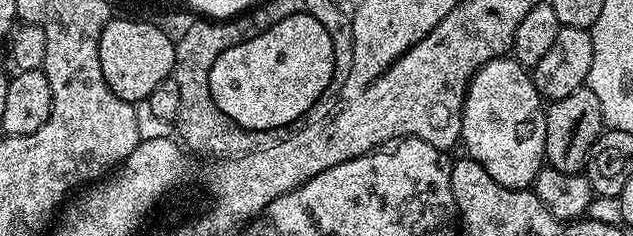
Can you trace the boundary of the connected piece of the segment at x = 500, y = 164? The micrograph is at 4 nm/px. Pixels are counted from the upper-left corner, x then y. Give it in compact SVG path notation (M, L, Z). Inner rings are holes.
M505 56L503 58L495 58L487 62L481 70L476 72L468 84L468 91L464 97L464 106L460 110L462 116L462 128L460 129L460 142L465 146L467 157L472 158L478 164L482 164L482 168L486 168L486 172L490 172L490 176L498 184L502 184L506 188L514 188L515 190L526 190L531 187L532 181L538 176L538 172L544 169L546 159L544 149L546 148L546 116L544 115L546 106L542 101L539 92L536 90L536 83L532 81L532 75L525 67L521 66L515 58Z

